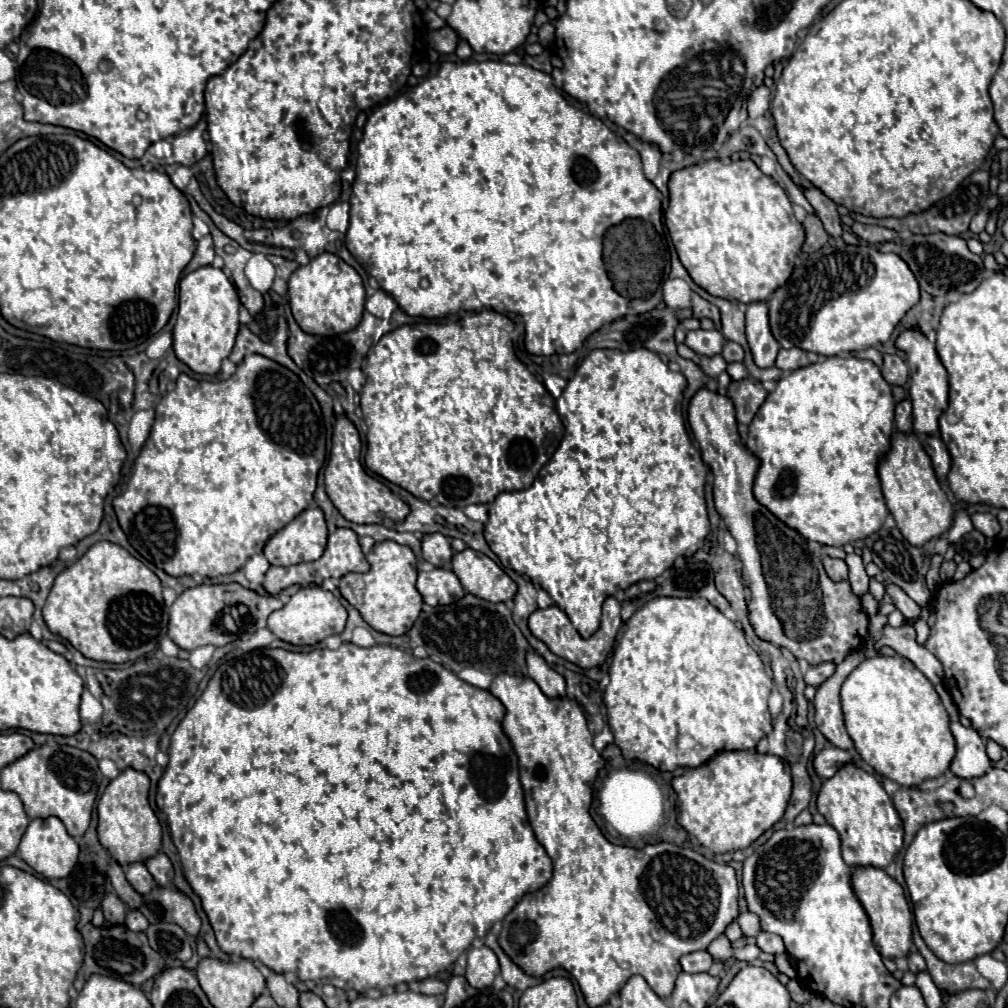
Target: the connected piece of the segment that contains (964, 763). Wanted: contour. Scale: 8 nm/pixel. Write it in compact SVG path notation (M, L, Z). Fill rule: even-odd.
M952 722L952 734L956 740L956 756L950 764L950 770L958 778L976 778L988 772L992 762L986 756L986 746L978 732L962 726L960 722Z

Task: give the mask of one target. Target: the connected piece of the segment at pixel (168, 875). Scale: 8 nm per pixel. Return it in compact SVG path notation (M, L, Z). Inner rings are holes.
M160 852L160 854L156 854L154 858L146 860L146 868L148 868L148 872L152 874L152 878L154 878L154 882L156 882L158 886L166 888L166 886L172 884L174 870L172 870L172 864L170 864L170 860L168 860L166 854Z

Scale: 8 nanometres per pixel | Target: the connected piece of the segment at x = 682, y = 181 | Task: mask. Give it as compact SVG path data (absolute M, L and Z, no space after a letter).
M708 160L704 166L690 166L690 168L684 168L684 170L678 170L670 176L670 182L668 182L668 190L670 190L670 206L664 214L664 222L668 226L668 232L670 232L670 238L674 242L674 248L678 252L678 258L680 262L684 264L684 268L688 270L690 278L700 286L704 288L708 294L712 296L718 296L718 298L726 298L726 300L736 300L736 302L742 302L742 304L752 304L752 302L766 302L772 292L776 292L776 288L780 288L780 284L784 284L788 280L788 276L792 276L792 270L794 270L794 262L800 254L800 248L804 244L804 228L802 224L794 218L794 212L792 212L792 204L786 196L786 192L768 176L764 176L760 172L760 168L752 162L752 160L738 160L738 162L730 162L730 164L724 164L722 160Z

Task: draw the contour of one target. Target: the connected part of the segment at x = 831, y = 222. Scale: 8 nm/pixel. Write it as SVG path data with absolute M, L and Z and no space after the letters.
M810 188L804 190L804 196L808 198L808 202L814 206L816 216L822 220L824 230L832 236L832 238L842 238L842 224L840 224L840 216L836 212L836 204L826 198L818 188Z

